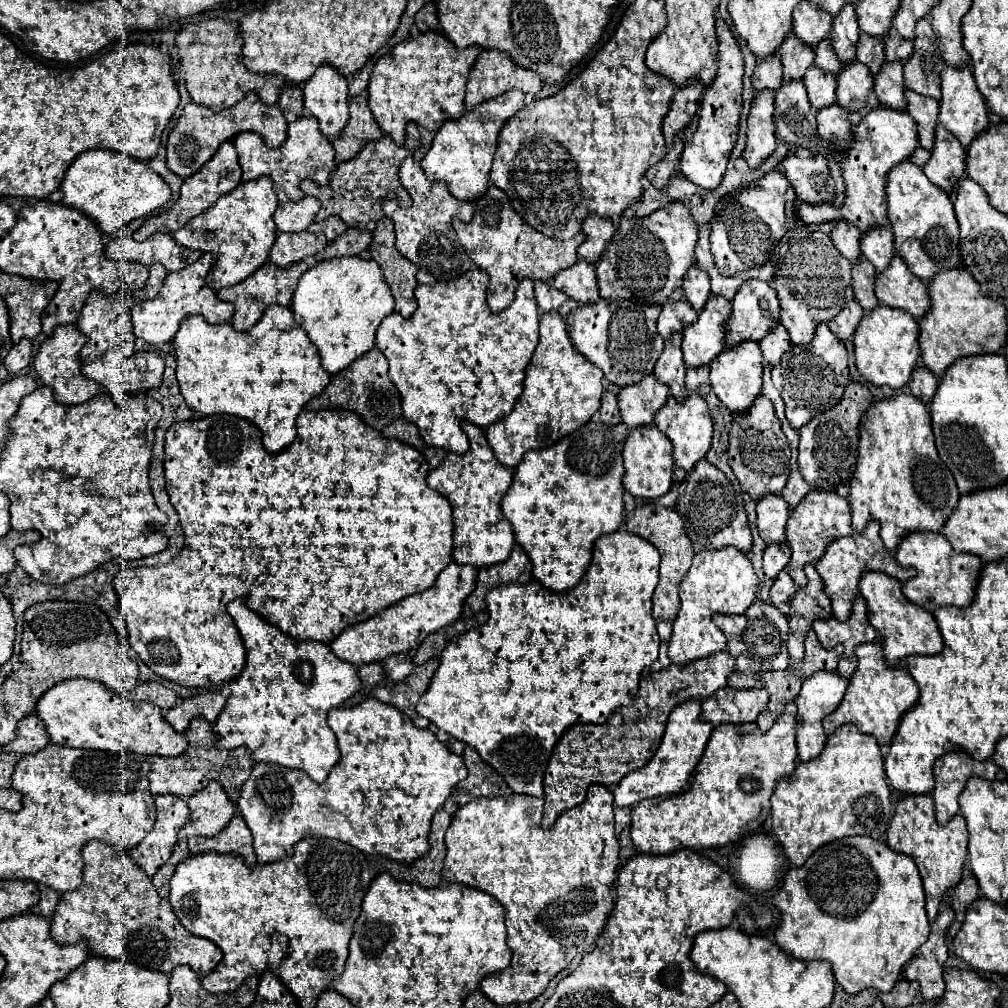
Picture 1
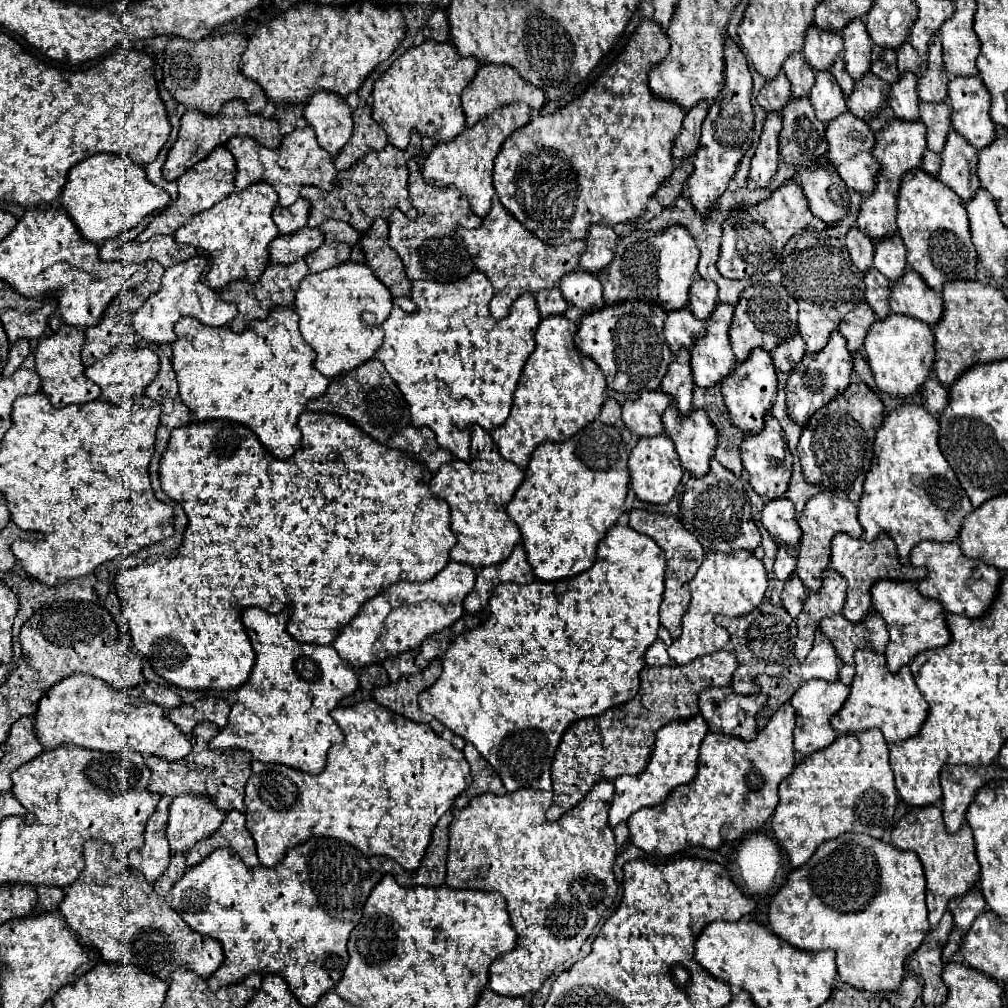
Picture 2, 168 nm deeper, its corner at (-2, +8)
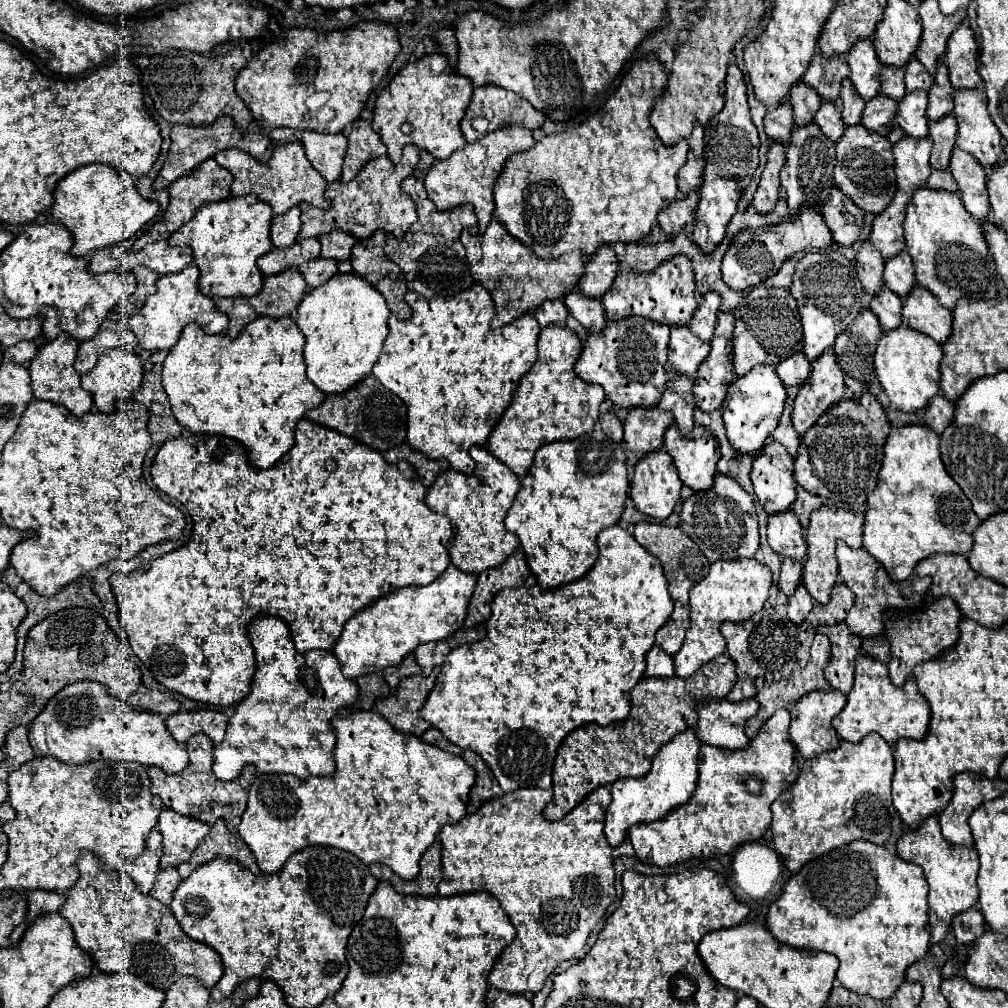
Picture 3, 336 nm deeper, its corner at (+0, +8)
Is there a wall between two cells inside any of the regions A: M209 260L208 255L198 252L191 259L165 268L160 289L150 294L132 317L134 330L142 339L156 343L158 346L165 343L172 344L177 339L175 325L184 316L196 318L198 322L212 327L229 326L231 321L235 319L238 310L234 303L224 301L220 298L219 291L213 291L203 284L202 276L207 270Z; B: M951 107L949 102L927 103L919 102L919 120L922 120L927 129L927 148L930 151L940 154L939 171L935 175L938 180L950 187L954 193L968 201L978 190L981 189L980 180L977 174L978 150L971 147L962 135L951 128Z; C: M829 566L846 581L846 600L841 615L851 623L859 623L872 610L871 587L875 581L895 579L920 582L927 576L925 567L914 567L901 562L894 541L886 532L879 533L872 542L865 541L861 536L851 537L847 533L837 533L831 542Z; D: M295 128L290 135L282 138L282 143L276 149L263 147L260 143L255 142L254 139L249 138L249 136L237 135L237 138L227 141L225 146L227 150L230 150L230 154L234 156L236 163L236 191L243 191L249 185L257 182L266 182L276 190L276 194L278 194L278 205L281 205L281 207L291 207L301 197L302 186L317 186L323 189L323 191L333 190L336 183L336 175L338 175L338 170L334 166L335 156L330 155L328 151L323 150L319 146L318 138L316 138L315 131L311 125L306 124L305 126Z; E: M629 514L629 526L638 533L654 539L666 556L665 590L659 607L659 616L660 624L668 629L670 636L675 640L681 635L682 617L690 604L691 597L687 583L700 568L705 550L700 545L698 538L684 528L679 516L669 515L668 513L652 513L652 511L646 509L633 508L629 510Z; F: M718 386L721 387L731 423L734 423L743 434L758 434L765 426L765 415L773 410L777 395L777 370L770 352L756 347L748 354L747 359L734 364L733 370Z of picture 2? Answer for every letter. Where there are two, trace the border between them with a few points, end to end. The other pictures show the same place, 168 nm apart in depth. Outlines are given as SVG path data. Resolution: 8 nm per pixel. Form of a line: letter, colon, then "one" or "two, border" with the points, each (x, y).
A: one
B: two, border (950, 127), (946, 133), (945, 142), (940, 153)
C: one
D: one
E: one
F: one

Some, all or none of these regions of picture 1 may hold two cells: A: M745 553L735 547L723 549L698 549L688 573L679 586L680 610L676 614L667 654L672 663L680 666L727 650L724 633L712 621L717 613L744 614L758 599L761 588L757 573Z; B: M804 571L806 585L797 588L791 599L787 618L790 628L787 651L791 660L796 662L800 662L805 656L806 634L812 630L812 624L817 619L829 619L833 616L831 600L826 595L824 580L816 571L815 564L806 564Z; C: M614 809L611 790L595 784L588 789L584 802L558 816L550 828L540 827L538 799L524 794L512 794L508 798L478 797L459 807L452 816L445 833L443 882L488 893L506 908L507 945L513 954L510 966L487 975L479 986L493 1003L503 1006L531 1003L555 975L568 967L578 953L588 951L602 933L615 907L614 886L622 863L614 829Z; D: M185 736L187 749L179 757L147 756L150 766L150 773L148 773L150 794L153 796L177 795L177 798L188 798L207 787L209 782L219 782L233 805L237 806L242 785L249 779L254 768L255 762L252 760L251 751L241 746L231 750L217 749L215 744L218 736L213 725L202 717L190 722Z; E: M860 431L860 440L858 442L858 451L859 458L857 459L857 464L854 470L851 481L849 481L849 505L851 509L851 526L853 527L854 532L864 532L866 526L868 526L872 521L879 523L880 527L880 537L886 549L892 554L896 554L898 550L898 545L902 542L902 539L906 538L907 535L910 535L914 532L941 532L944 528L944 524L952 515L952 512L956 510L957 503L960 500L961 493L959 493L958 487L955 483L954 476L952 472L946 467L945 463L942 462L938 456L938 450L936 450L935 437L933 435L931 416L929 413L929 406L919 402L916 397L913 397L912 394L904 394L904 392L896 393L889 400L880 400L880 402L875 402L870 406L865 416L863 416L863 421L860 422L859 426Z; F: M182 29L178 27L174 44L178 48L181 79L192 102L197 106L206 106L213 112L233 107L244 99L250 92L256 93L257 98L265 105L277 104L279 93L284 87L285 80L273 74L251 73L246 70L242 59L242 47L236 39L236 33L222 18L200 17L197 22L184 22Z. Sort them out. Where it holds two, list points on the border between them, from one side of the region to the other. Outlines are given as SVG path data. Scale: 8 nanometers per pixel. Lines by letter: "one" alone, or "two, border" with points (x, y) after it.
A: one
B: one
C: one
D: one
E: one
F: one

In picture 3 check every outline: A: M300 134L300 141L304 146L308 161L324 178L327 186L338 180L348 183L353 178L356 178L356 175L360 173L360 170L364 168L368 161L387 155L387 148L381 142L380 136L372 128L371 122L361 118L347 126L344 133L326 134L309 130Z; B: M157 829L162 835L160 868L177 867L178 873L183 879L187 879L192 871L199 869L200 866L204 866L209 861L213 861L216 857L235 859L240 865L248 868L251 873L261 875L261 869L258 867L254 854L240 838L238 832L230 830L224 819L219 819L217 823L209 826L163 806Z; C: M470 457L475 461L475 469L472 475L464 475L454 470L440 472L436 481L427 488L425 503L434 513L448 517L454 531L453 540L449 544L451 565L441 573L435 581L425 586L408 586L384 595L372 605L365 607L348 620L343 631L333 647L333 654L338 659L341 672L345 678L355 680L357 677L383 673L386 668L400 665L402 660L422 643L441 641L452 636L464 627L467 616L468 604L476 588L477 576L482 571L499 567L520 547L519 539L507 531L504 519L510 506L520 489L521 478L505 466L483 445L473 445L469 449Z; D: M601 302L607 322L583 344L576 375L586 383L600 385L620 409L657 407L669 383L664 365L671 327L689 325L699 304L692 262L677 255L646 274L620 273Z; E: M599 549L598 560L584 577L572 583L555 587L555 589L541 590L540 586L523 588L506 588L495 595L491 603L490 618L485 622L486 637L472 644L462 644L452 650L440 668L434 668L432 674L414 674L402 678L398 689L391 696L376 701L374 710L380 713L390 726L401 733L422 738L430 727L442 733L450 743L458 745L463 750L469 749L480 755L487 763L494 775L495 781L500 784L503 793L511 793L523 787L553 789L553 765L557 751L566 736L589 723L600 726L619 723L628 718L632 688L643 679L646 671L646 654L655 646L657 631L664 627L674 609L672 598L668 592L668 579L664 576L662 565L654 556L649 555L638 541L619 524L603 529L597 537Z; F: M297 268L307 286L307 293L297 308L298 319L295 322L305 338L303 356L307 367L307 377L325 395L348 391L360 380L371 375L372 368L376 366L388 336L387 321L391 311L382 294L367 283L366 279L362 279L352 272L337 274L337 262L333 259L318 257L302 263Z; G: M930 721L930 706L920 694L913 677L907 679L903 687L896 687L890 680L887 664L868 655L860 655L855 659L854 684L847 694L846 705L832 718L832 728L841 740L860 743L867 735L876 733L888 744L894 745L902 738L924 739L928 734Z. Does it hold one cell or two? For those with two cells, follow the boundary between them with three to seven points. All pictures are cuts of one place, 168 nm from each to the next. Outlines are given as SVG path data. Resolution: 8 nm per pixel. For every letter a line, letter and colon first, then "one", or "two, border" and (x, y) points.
A: two, border (344, 133), (346, 150), (339, 179)
B: two, border (211, 826), (189, 857), (177, 867)
C: two, border (451, 565), (453, 564), (465, 572), (477, 575)
D: two, border (607, 321), (624, 318), (627, 315), (640, 315), (655, 322), (666, 324), (670, 328)
E: two, border (440, 668), (431, 691), (419, 709), (419, 715), (431, 725)
F: two, border (336, 274), (322, 284), (307, 290)
G: one

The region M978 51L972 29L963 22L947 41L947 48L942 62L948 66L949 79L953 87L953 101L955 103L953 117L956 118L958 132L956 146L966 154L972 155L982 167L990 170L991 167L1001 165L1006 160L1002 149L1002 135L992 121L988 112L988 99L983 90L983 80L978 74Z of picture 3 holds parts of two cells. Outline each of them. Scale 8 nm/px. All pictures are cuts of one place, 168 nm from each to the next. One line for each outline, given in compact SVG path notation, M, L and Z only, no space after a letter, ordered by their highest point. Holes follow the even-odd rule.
M963 22L947 41L942 62L948 66L953 90L974 90L983 88L978 74L978 51L972 29Z
M983 88L953 90L953 101L955 103L953 117L956 118L958 126L956 146L966 154L972 155L988 171L991 167L1003 164L1007 157L1002 149L1002 135L988 112L985 90Z

